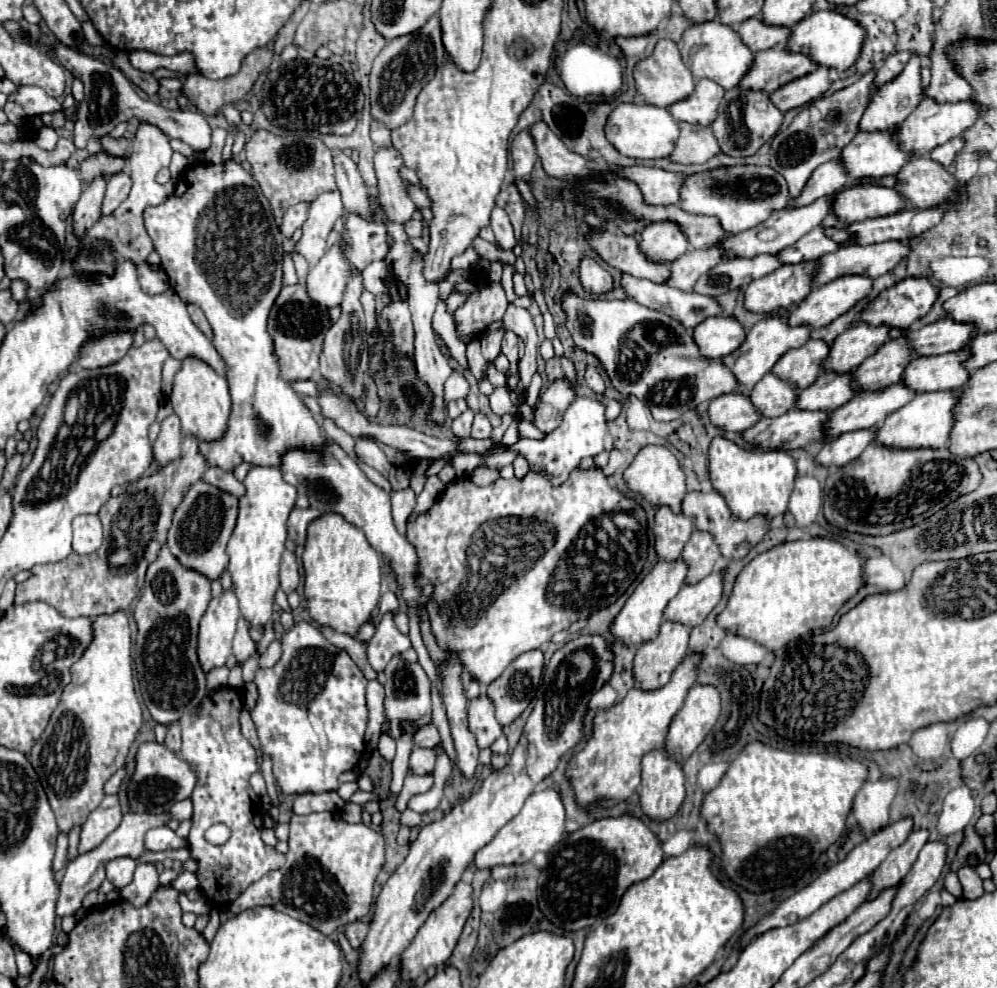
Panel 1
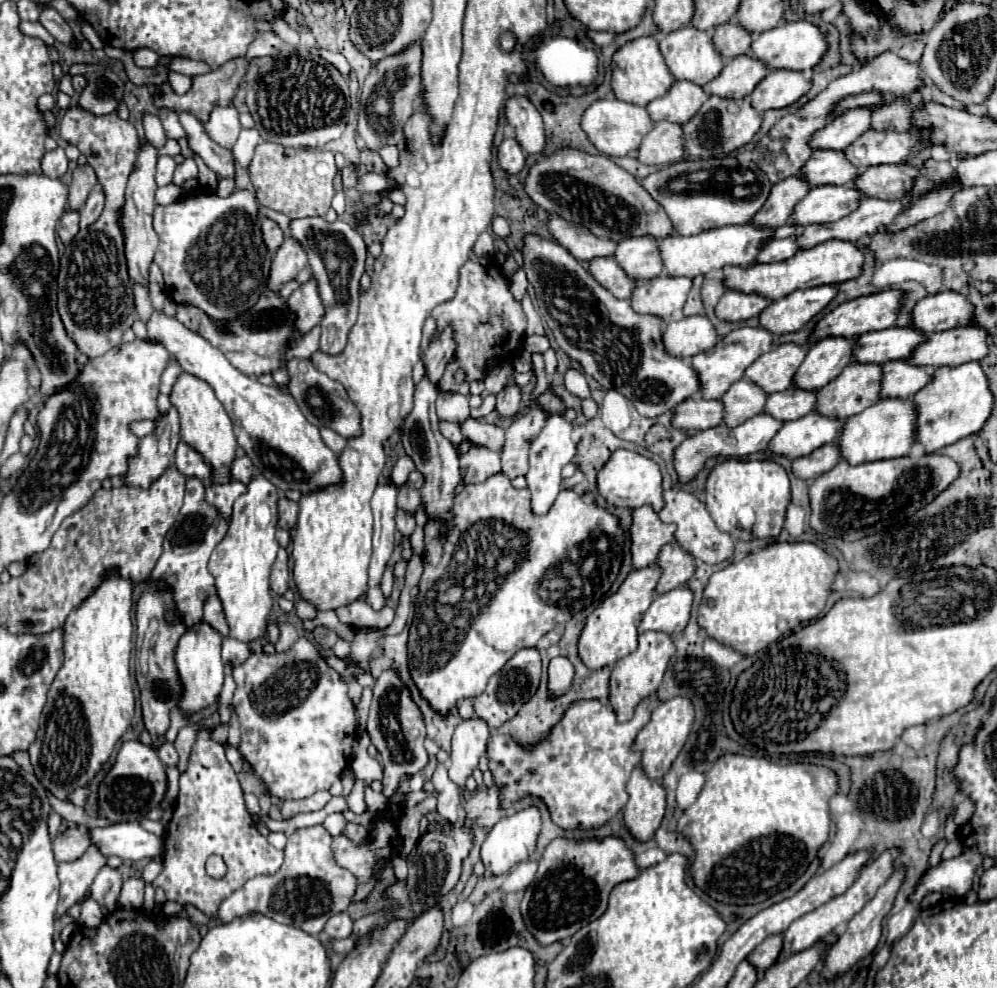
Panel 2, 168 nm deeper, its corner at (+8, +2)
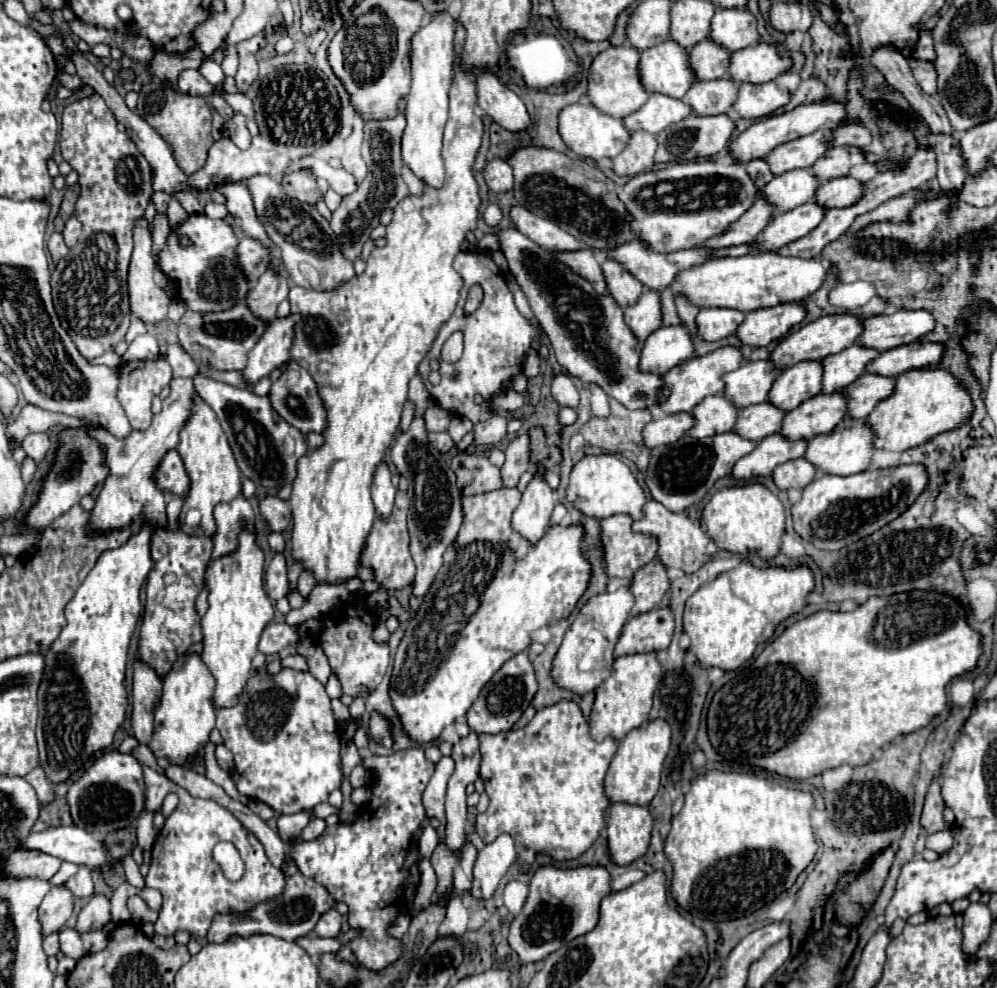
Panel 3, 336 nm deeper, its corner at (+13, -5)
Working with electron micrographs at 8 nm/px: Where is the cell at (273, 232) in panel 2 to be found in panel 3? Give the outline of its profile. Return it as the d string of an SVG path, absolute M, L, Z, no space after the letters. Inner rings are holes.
M244 236L240 240L236 254L238 254L236 260L250 282L256 282L272 262L272 248L264 246L262 242L258 242L250 236Z

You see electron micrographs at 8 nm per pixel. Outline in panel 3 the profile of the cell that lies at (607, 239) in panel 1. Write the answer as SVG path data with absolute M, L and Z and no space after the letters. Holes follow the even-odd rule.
M522 206L512 208L510 210L510 216L512 216L514 226L522 234L526 234L532 242L536 242L538 246L546 248L552 254L580 250L580 242L574 236L570 236L566 230L558 228L554 222L544 220L540 216L534 216L532 212L528 212Z

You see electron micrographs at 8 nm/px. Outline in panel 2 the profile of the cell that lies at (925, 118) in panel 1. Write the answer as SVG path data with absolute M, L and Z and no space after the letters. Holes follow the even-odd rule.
M869 129L863 137L857 137L847 149L843 149L849 163L857 169L883 165L883 163L903 163L909 157L911 147L917 141L927 141L931 137L929 129L919 133L895 133L895 131L873 131Z

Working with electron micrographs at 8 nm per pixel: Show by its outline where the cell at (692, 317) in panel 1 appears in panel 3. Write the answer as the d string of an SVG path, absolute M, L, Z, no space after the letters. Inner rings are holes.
M578 250L578 252L560 252L556 254L558 260L562 260L562 264L570 266L574 272L578 272L582 278L590 280L590 284L594 286L594 290L598 294L608 294L606 288L606 280L602 274L600 264L594 258L592 250Z

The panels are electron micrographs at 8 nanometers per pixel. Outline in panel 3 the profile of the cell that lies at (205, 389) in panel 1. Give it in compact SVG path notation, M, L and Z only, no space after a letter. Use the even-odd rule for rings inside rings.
M194 396L194 416L190 416L190 420L186 420L182 432L180 432L180 444L176 448L182 456L182 462L186 466L186 472L190 476L190 492L184 500L182 512L180 512L180 520L184 520L186 512L196 508L202 512L202 526L196 528L188 528L182 524L182 528L186 532L192 534L204 534L204 536L212 536L216 532L216 524L214 524L214 516L212 516L212 508L218 502L230 502L238 496L240 492L240 470L238 464L234 460L234 454L230 452L230 444L226 440L226 434L222 432L222 426L218 424L218 418L214 416L214 410L198 396Z

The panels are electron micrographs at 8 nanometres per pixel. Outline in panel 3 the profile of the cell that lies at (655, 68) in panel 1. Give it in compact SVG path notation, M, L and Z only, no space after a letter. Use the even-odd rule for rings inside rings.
M632 44L622 46L610 46L608 50L600 52L588 72L588 98L590 102L608 116L614 118L626 118L628 114L636 112L646 104L650 98L650 92L646 92L640 76L640 54L642 50L634 48Z

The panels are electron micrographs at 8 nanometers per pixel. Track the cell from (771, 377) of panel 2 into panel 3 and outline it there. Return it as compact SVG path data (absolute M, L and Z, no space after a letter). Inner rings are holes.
M772 360L746 362L744 366L736 368L734 372L728 372L724 376L724 382L726 382L724 394L738 408L766 402L772 382L780 376L780 372L782 370L776 368Z

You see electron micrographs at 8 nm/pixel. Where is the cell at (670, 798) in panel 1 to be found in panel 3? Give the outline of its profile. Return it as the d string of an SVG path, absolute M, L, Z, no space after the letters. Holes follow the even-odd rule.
M614 802L608 808L608 846L612 860L626 866L642 858L648 850L654 818L648 806Z

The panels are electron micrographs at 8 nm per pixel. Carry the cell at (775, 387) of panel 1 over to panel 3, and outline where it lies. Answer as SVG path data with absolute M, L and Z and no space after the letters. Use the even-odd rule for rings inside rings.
M724 394L708 396L692 410L696 424L688 434L694 438L706 438L730 432L738 420L738 412L740 410Z

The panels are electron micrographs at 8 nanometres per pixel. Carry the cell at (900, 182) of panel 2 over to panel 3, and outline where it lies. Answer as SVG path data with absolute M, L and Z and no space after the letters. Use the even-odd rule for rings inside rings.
M844 176L828 180L826 184L818 186L816 202L826 208L846 208L856 204L864 196L864 184L856 178Z

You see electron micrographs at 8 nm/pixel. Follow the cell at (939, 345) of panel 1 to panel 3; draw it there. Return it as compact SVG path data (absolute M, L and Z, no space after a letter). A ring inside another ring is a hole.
M860 342L844 348L838 354L830 354L822 360L824 364L824 380L822 392L836 392L850 386L866 372L866 364L876 360L882 352L874 348L866 348Z

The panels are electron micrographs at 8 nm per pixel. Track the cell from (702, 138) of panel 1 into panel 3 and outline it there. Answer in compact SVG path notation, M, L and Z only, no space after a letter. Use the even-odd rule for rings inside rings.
M632 132L632 138L622 154L614 158L614 172L620 176L636 176L654 166L658 138L650 132Z

